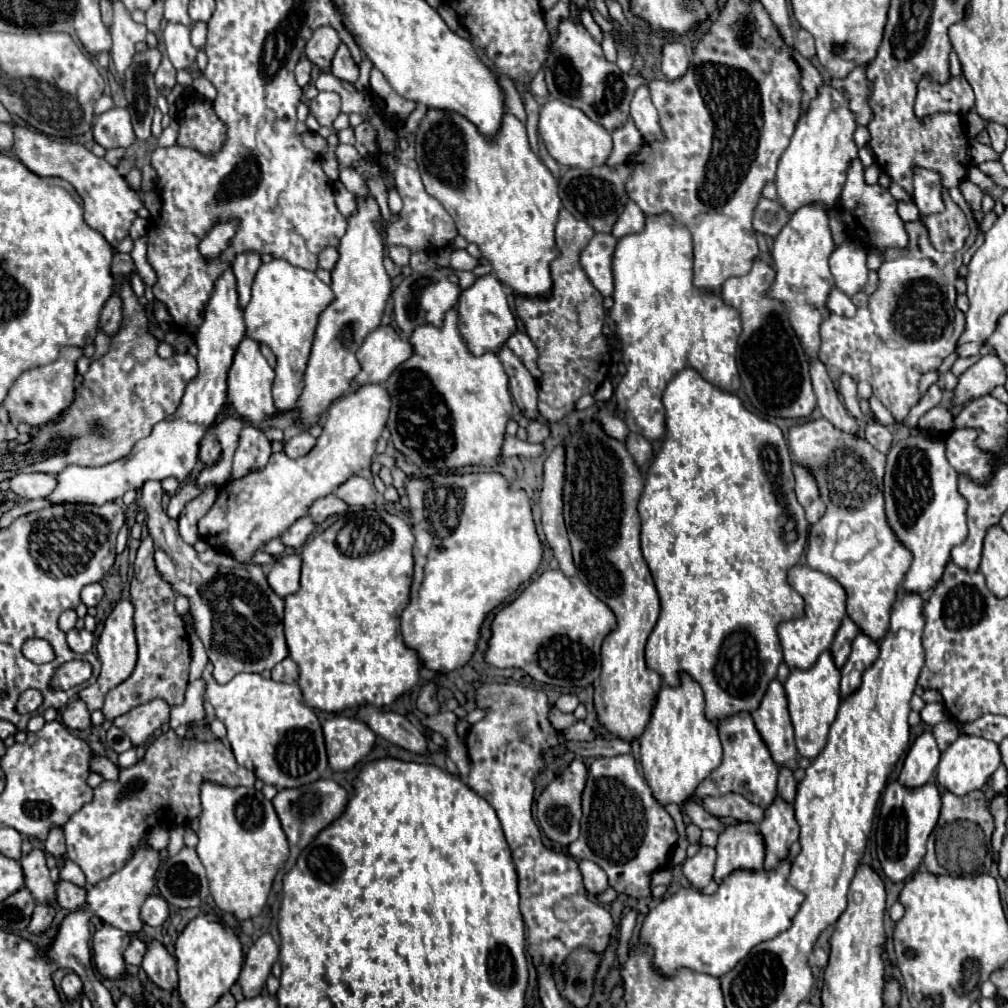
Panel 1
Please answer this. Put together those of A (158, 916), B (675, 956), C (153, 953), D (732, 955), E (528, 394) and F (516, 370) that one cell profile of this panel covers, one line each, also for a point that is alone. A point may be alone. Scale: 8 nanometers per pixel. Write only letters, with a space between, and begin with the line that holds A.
A
B D
C
E F

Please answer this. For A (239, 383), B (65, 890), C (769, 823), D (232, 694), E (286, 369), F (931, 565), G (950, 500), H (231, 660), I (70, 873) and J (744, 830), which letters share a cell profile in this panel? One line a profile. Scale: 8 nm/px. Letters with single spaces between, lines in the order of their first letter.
A
B
C
D
E
F G
H
I
J

